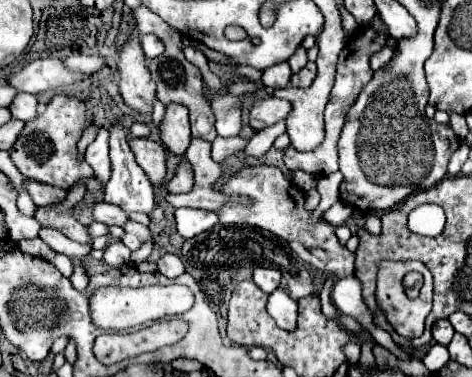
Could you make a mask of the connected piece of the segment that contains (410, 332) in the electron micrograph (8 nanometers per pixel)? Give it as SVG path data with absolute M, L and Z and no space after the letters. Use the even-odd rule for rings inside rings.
M381 261L379 273L377 273L377 301L387 315L387 321L393 325L393 329L399 335L405 338L421 336L425 328L426 317L433 305L433 277L431 277L429 269L421 261ZM409 271L419 271L425 279L417 299L409 299L405 295L405 287L401 283Z

